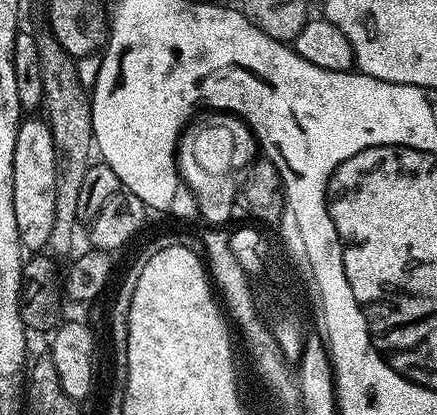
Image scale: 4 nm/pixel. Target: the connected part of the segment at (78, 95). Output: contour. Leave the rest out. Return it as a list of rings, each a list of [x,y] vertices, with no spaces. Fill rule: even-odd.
[[[53,38],[42,41],[39,49],[39,79],[43,82],[42,105],[46,108],[46,120],[51,126],[55,143],[57,171],[55,174],[55,217],[53,234],[49,234],[46,251],[55,256],[67,256],[75,244],[75,223],[80,219],[77,214],[77,197],[81,194],[81,181],[87,171],[94,166],[99,156],[95,144],[91,110],[85,90],[79,83],[75,70],[76,57],[70,56]]]

